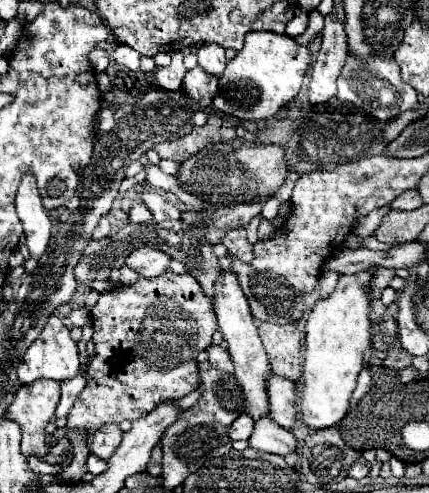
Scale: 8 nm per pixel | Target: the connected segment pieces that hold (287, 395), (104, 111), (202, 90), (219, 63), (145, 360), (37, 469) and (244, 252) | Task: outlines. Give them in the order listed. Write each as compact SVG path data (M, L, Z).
M271 374L267 380L269 384L269 418L275 420L279 426L291 430L297 424L297 392L295 384L287 378L279 378Z
M101 108L99 110L99 130L103 130L103 132L107 132L107 130L111 130L115 126L115 110L113 108Z
M193 68L185 74L181 88L199 108L207 108L219 90L217 78L207 78L207 74L203 74L199 68Z
M207 44L207 46L201 46L197 50L197 56L199 56L199 66L211 74L211 76L223 76L223 70L225 70L225 64L227 64L227 58L225 58L225 50L221 46L215 46L215 44Z
M163 272L157 278L139 278L131 286L113 288L101 294L91 310L95 354L87 366L87 386L79 394L67 416L67 428L81 430L91 438L107 422L139 420L149 414L163 398L183 398L199 384L197 354L211 346L211 336L217 330L213 304L203 294L191 274Z
M27 456L27 462L29 462L29 468L35 472L35 474L55 474L55 472L59 472L61 468L59 466L51 466L51 464L47 464L47 462L43 462L43 460L39 460L39 458L29 458Z
M237 238L235 242L229 242L229 254L243 260L243 262L251 262L251 250L249 244L243 238Z

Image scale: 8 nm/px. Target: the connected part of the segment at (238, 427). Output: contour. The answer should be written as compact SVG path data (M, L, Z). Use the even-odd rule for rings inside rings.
M241 414L229 428L229 438L231 440L249 440L249 436L253 434L253 424L251 418L247 414Z

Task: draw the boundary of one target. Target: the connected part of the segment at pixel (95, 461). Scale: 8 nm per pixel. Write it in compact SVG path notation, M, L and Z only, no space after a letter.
M89 454L89 458L87 458L87 470L91 472L91 474L101 474L103 470L107 468L107 462L105 460L101 460L101 458L97 458L95 454Z

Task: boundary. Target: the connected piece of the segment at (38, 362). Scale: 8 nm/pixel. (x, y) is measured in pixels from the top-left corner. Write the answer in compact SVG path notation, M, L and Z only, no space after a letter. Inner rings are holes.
M51 316L47 326L43 328L43 332L39 334L39 338L27 348L19 368L17 368L17 376L21 384L31 384L35 380L41 378L51 378L57 382L69 380L79 372L79 352L77 352L77 342L71 340L69 336L69 328L63 326L63 320L59 316Z

